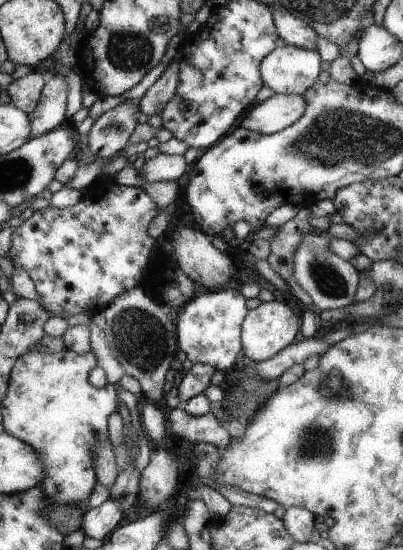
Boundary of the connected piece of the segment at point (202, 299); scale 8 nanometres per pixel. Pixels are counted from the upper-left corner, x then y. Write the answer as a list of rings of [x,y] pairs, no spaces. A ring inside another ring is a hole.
[[[223,287],[194,295],[180,310],[172,313],[177,329],[177,345],[191,363],[209,363],[217,371],[235,365],[242,349],[242,321],[249,313],[246,298],[237,289]]]

